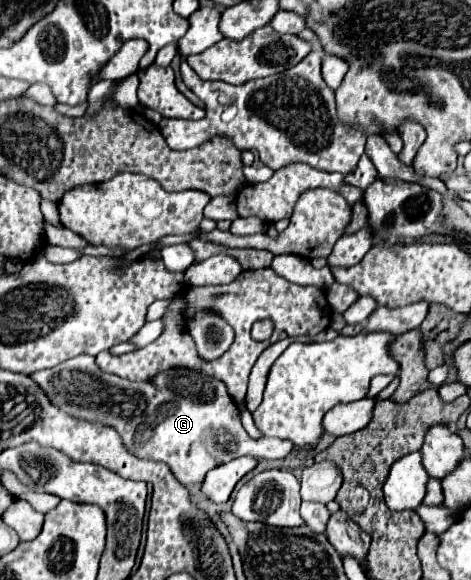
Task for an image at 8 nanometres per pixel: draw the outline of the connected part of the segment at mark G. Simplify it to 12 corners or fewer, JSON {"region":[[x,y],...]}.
{"region":[[82,354],[32,378],[182,484],[258,456],[224,382],[130,382]]}

